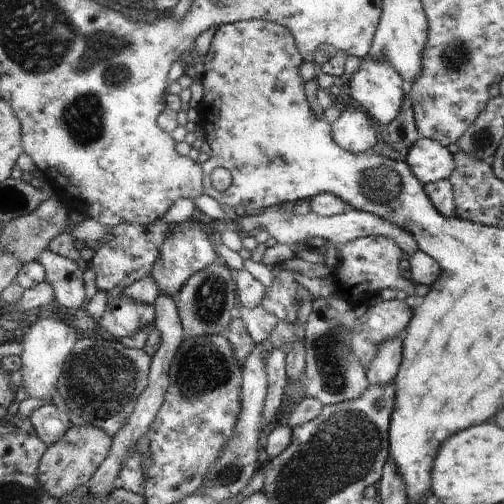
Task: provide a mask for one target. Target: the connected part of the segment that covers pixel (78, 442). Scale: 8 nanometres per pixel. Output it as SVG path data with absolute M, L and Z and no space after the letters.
M86 424L85 426L73 426L65 434L65 438L50 445L43 455L39 465L39 484L53 498L64 500L79 488L89 485L99 467L107 460L112 448L112 438L96 426Z

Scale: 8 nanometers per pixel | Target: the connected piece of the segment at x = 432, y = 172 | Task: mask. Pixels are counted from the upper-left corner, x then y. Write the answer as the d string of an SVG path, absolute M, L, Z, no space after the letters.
M427 138L411 148L406 161L424 185L448 179L456 168L455 154L442 142Z

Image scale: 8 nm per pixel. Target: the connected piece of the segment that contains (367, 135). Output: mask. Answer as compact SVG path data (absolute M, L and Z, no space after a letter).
M353 107L342 109L340 117L332 124L333 138L343 149L355 154L372 151L374 146L377 146L379 140L377 138L384 136L377 136L375 128L373 128L374 119L365 111L361 112Z

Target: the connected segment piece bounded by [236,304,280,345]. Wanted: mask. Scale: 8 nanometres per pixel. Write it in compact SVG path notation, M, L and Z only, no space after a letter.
M241 304L237 308L236 316L245 322L249 334L259 345L268 345L271 334L273 334L273 330L277 328L280 321L275 314L271 314L269 310L263 307L252 309L245 308Z

